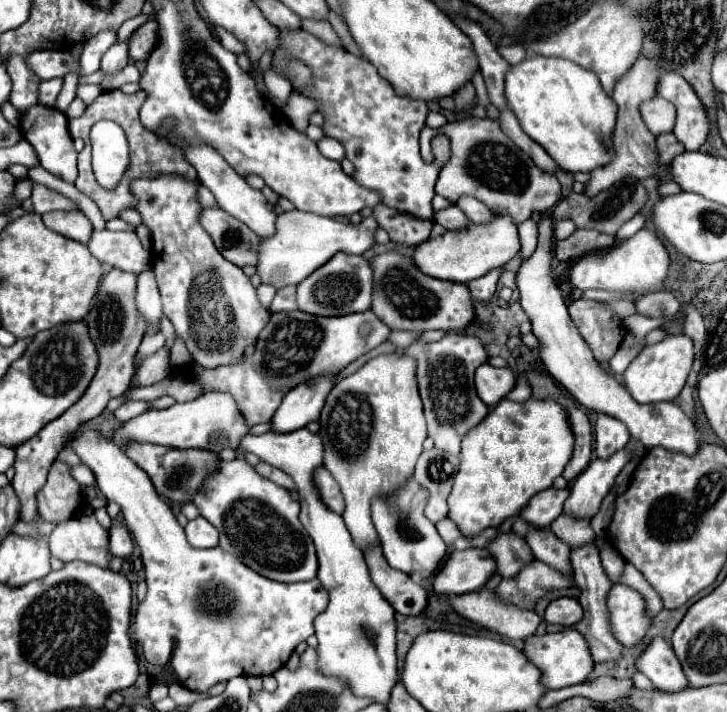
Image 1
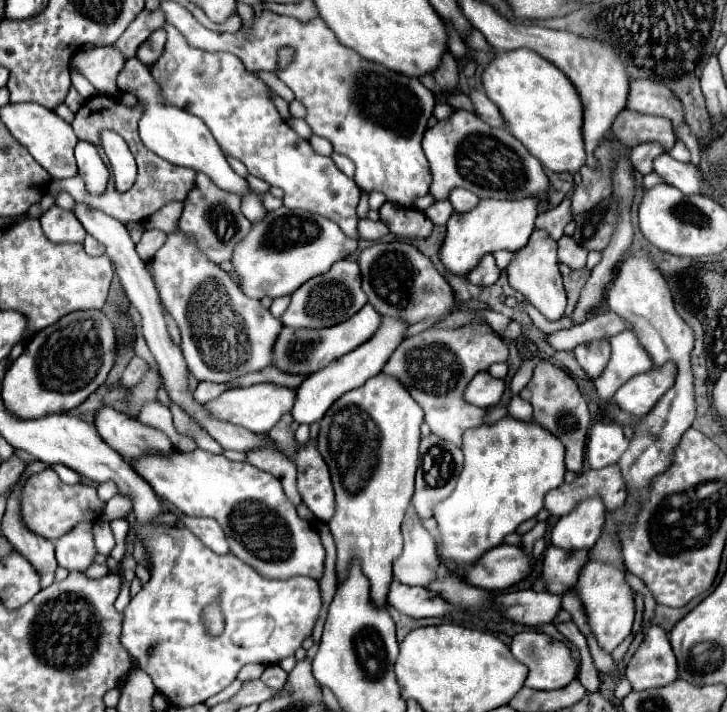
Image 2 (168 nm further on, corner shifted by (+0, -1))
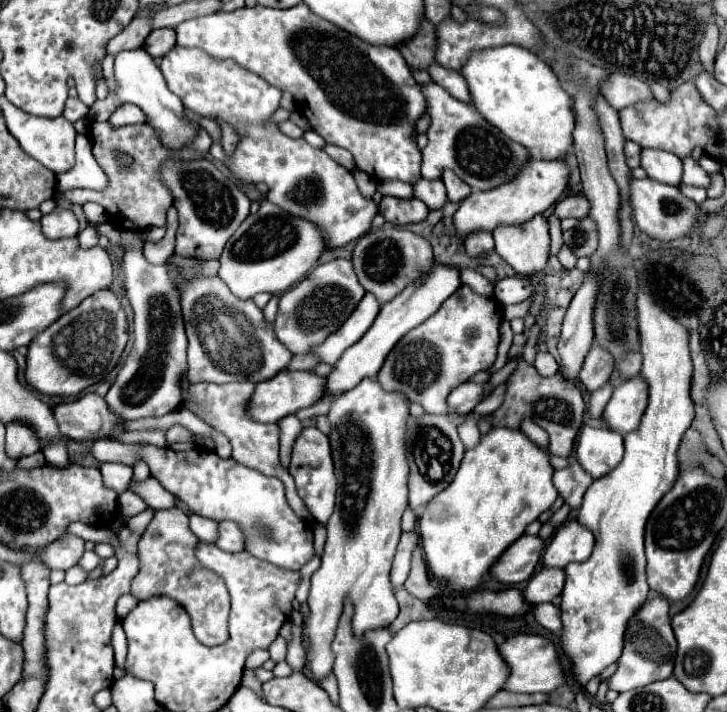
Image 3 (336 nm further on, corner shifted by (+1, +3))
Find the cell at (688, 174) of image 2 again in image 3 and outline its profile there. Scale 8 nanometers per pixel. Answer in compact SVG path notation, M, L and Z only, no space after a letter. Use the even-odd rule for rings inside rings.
M644 148L642 168L648 172L650 178L656 178L658 182L674 184L674 186L682 182L682 162L676 154L660 152L654 148Z

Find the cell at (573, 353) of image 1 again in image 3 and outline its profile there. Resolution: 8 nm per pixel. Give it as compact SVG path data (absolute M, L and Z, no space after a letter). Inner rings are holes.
M534 216L522 226L500 226L494 230L496 252L520 276L538 274L548 266L550 234L544 216Z

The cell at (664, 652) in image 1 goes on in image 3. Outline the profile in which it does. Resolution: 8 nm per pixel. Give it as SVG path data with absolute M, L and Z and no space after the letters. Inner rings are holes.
M658 596L654 600L646 600L644 606L632 616L632 622L628 622L628 630L626 630L624 652L618 660L618 670L610 678L610 690L628 692L672 676L674 658L676 658L676 638L670 628L668 606L670 606L668 600Z

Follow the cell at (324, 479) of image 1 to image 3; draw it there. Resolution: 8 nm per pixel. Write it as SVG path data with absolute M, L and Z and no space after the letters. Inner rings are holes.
M304 428L300 436L296 438L294 452L292 452L292 462L290 462L290 474L296 480L296 490L298 496L304 500L308 506L310 514L326 524L332 510L334 510L334 498L336 498L336 476L334 476L334 464L332 464L332 454L330 454L330 442L328 436L322 434L318 428Z

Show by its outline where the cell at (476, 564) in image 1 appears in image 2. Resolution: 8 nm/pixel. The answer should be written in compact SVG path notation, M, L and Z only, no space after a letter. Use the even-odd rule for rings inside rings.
M503 544L483 554L483 558L469 568L465 580L477 588L495 592L525 580L529 574L531 556L519 546Z

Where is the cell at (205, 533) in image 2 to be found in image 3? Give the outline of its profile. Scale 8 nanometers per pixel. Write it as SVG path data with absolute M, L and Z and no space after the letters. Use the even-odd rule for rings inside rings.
M218 522L218 538L216 538L216 546L220 550L226 552L240 552L244 550L244 536L238 528L236 522Z

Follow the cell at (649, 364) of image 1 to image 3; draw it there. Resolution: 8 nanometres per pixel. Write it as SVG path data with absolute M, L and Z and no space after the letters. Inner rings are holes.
M642 376L626 380L614 388L614 394L602 414L612 430L628 434L636 430L648 404L648 382Z

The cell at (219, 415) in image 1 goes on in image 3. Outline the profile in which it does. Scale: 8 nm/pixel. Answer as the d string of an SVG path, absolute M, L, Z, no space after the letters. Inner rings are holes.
M280 372L268 382L258 382L254 388L254 394L250 402L246 402L246 412L254 422L262 424L274 424L280 418L294 414L300 408L312 406L318 402L324 394L324 378L312 374L312 372Z

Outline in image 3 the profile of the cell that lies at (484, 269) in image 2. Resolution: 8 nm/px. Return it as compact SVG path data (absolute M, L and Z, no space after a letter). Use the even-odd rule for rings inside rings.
M474 232L464 240L466 254L470 258L478 258L490 250L494 250L494 238L490 232Z

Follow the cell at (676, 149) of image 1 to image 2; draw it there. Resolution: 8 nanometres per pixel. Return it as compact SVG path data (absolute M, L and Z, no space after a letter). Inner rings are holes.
M647 142L647 144L639 144L635 148L631 148L629 152L629 160L633 162L633 168L639 174L649 174L653 172L653 158L657 158L659 154L663 154L665 150L659 144Z

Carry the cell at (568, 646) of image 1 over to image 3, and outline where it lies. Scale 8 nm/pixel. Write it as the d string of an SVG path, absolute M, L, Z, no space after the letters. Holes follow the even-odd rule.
M516 634L512 638L508 638L502 646L500 646L500 654L502 658L510 664L510 678L504 684L504 690L512 690L512 692L546 692L550 694L552 690L556 690L558 686L562 686L566 682L564 676L564 668L558 656L556 646L544 638L544 636L536 636L536 634Z

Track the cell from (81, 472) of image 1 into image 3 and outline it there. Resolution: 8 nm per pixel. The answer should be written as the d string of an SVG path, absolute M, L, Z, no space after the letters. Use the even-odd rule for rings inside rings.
M52 442L52 444L44 446L42 454L44 454L46 460L48 460L50 464L54 464L54 466L64 468L64 466L70 464L70 460L68 460L68 450L66 450L66 444L64 444L64 442L58 442L58 444Z

